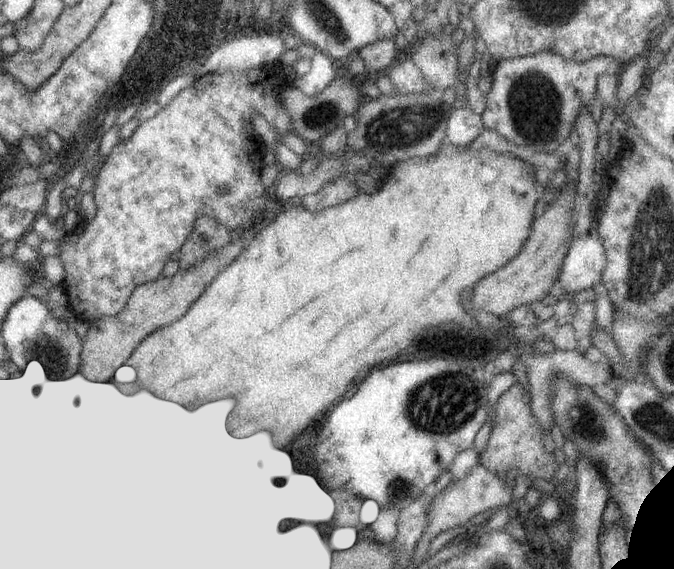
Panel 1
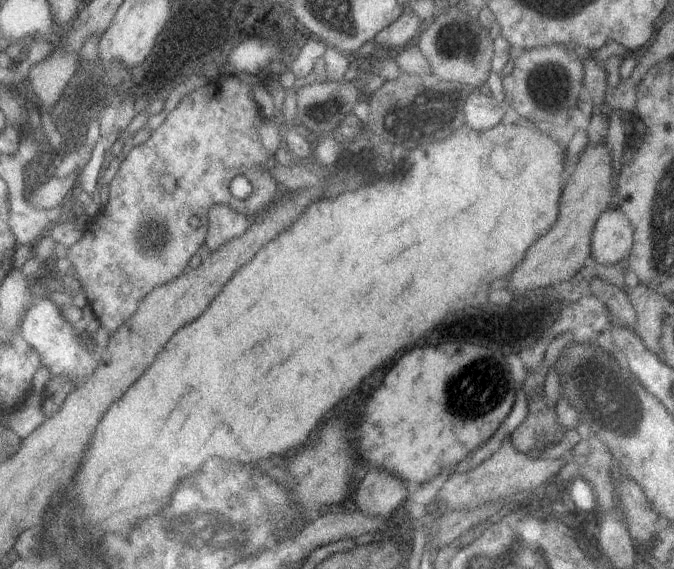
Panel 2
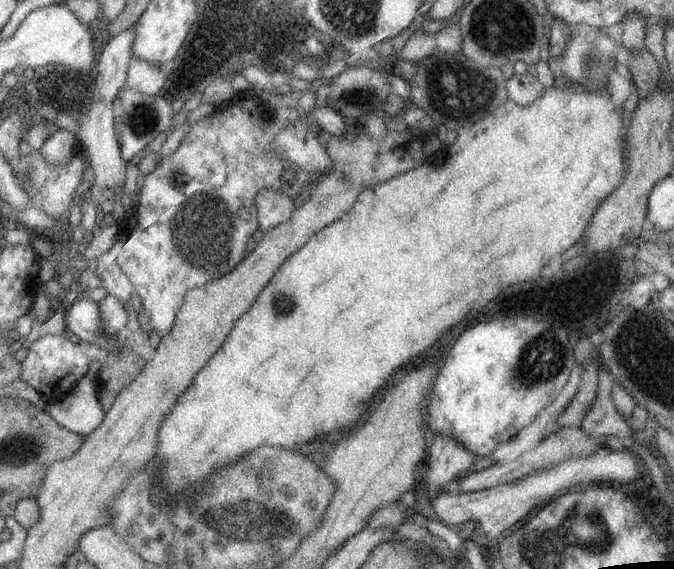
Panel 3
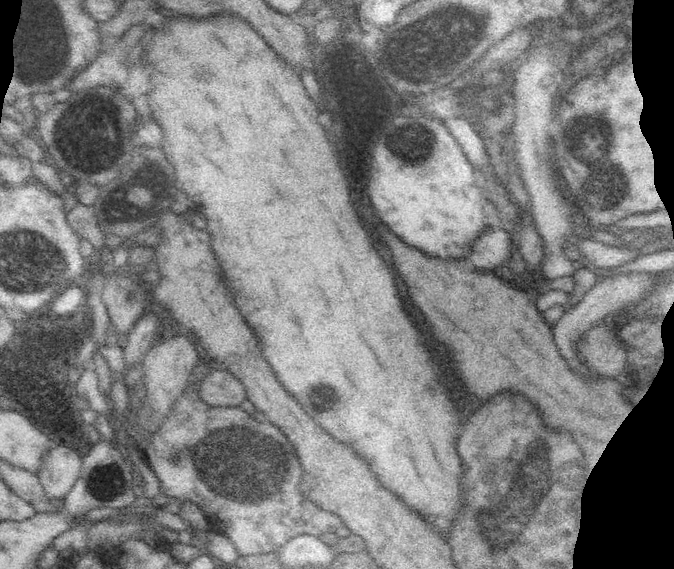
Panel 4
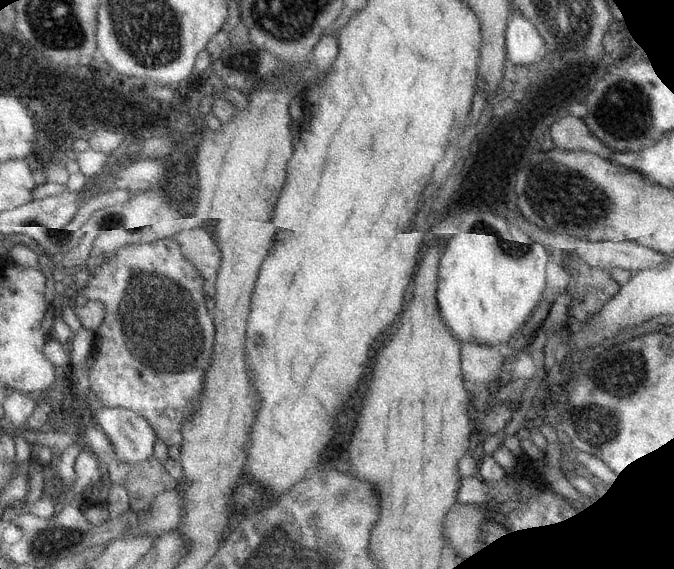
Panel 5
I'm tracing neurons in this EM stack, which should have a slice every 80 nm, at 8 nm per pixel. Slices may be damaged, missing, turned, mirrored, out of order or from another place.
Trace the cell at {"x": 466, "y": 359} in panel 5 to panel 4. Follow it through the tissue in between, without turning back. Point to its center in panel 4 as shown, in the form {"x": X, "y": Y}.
{"x": 492, "y": 250}

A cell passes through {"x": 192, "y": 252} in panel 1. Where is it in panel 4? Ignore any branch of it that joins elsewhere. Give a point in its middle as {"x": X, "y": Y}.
{"x": 220, "y": 388}

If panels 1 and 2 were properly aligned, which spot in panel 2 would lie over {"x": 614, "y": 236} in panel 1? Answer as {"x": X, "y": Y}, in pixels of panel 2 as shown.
{"x": 635, "y": 217}

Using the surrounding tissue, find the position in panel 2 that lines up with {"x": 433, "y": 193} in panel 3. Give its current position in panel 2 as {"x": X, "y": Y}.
{"x": 383, "y": 210}

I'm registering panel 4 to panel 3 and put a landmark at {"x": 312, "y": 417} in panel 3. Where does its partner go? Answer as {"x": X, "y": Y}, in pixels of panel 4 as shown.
{"x": 441, "y": 384}

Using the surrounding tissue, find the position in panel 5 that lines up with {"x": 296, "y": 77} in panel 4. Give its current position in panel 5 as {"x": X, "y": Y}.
{"x": 465, "y": 117}

